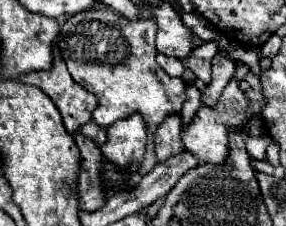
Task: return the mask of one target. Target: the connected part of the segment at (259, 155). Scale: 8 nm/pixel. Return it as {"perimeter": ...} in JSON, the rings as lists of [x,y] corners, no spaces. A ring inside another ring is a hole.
{"perimeter":[[[247,137],[247,153],[253,157],[253,159],[265,159],[265,149],[267,149],[267,139],[259,137],[259,139],[253,139],[253,137]]]}

